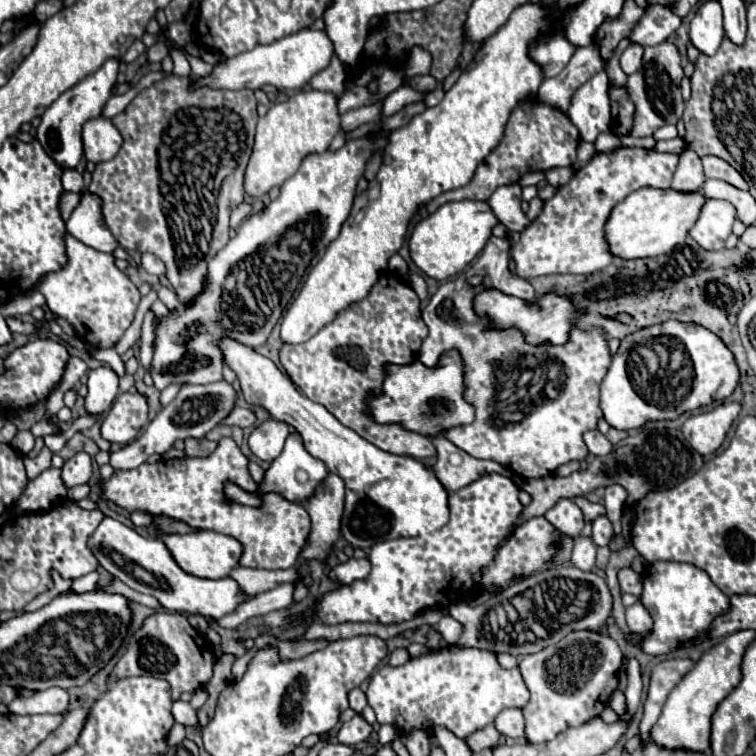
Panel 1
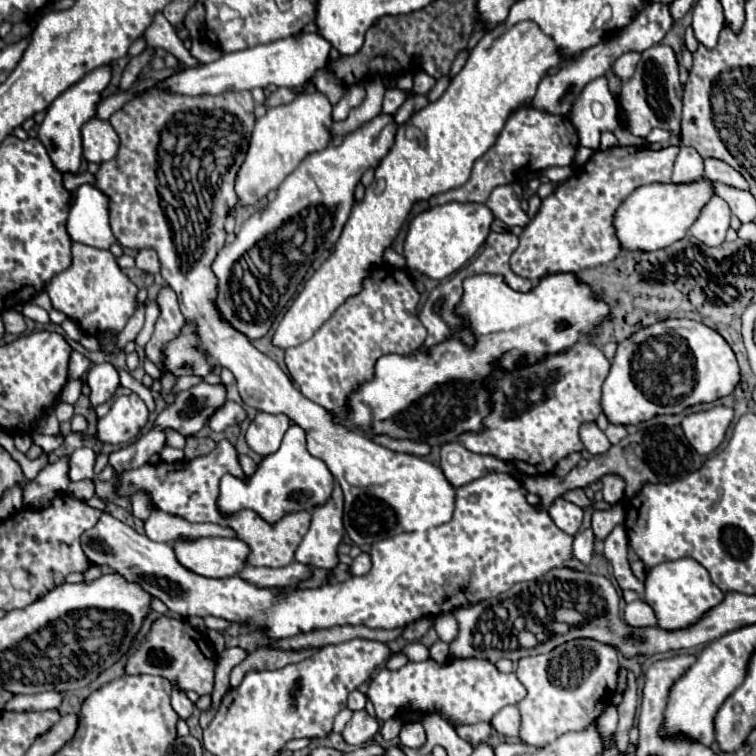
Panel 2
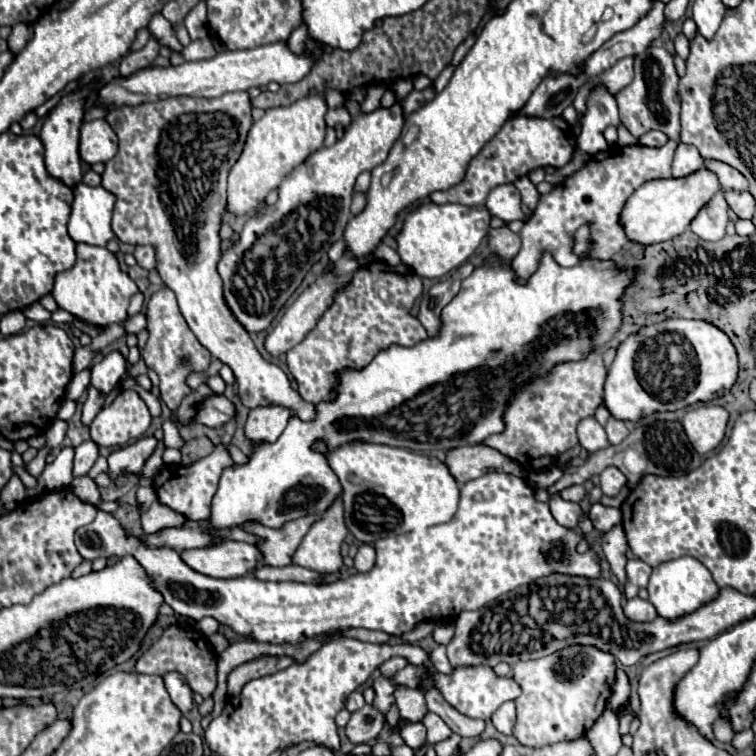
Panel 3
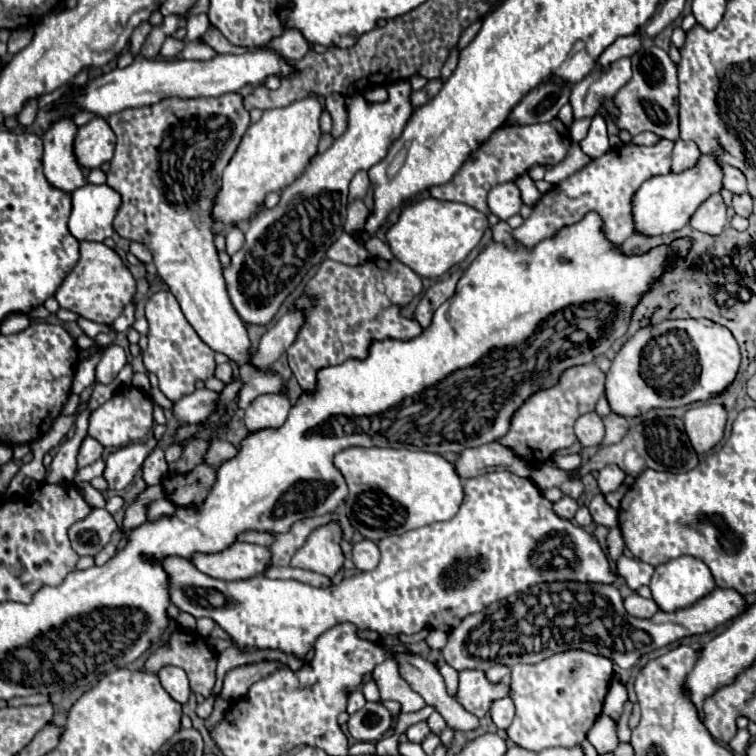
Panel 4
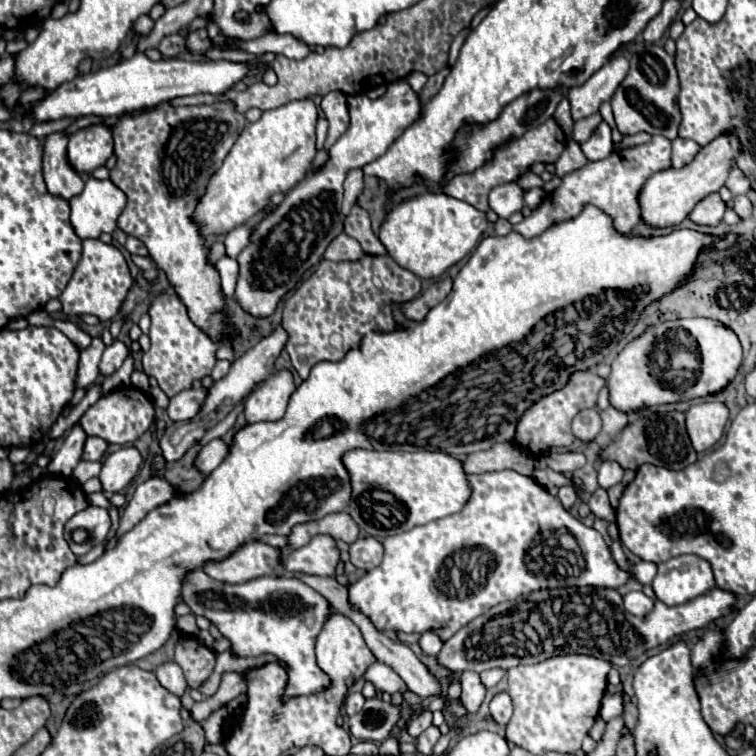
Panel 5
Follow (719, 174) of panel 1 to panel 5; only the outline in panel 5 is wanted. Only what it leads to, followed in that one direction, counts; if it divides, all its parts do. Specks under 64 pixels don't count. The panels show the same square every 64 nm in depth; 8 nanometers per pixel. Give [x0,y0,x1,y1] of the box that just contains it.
[726,168,750,196]

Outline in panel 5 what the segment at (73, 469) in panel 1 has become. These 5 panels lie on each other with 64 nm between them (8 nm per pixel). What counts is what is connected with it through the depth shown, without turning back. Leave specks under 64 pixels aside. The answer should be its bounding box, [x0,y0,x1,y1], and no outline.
[82,436,108,460]

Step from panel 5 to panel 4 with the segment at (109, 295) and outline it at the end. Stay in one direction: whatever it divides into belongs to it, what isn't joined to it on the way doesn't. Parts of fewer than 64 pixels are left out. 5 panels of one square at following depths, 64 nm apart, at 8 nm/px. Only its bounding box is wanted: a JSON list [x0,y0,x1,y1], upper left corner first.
[56,242,136,324]

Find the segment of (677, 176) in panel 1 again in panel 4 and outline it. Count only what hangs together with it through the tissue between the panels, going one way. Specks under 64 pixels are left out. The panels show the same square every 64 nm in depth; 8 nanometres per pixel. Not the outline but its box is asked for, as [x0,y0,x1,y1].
[672,140,700,172]

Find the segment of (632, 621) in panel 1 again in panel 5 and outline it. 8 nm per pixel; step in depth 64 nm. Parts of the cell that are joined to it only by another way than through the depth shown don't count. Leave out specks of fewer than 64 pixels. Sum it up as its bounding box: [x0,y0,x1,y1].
[624,592,654,616]

